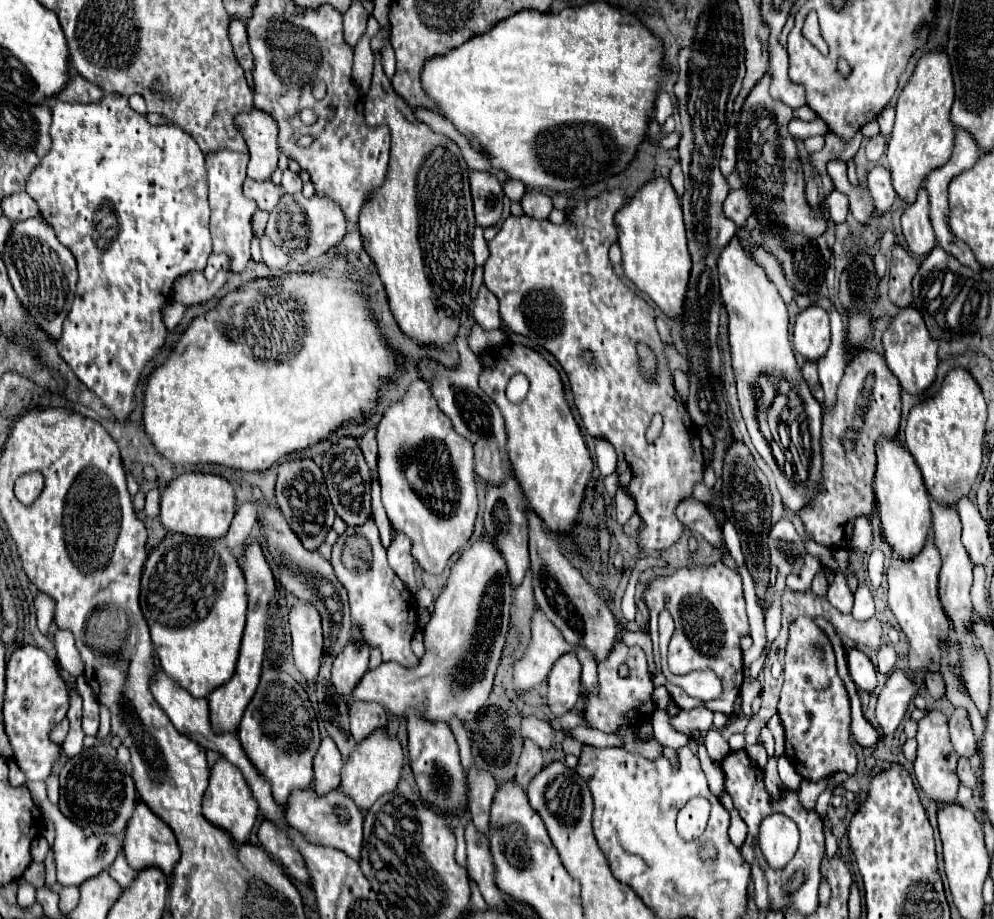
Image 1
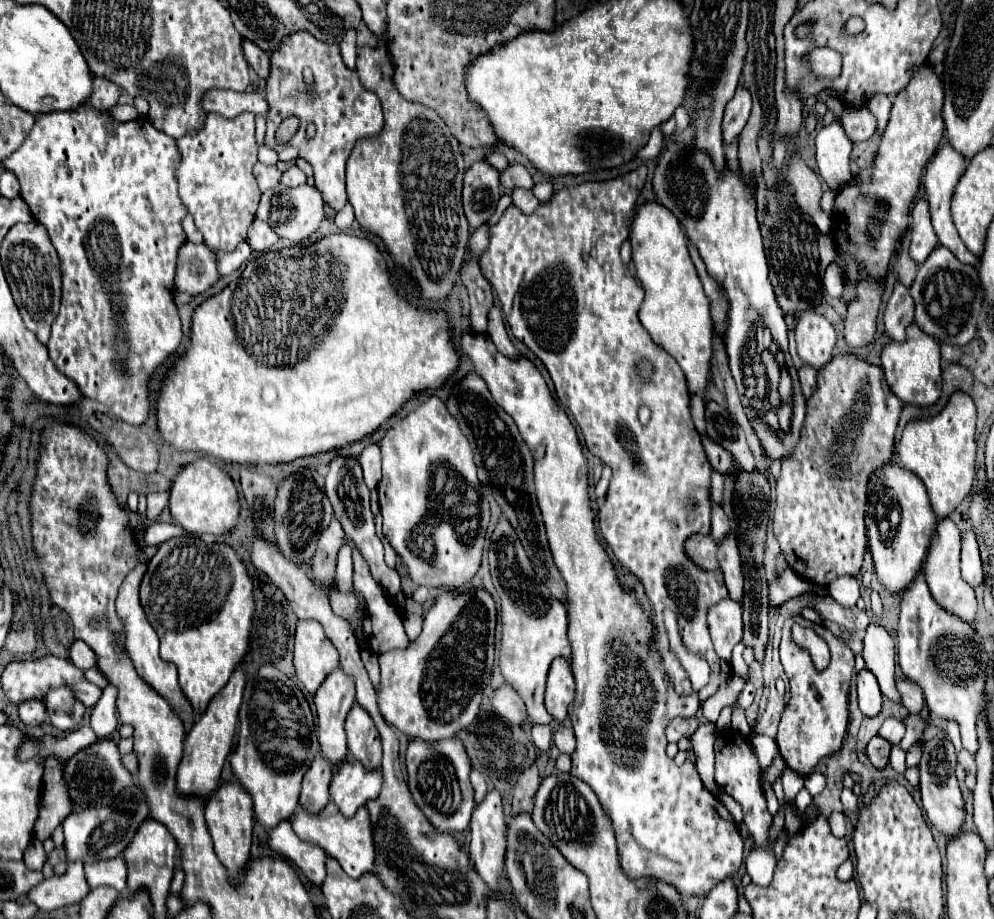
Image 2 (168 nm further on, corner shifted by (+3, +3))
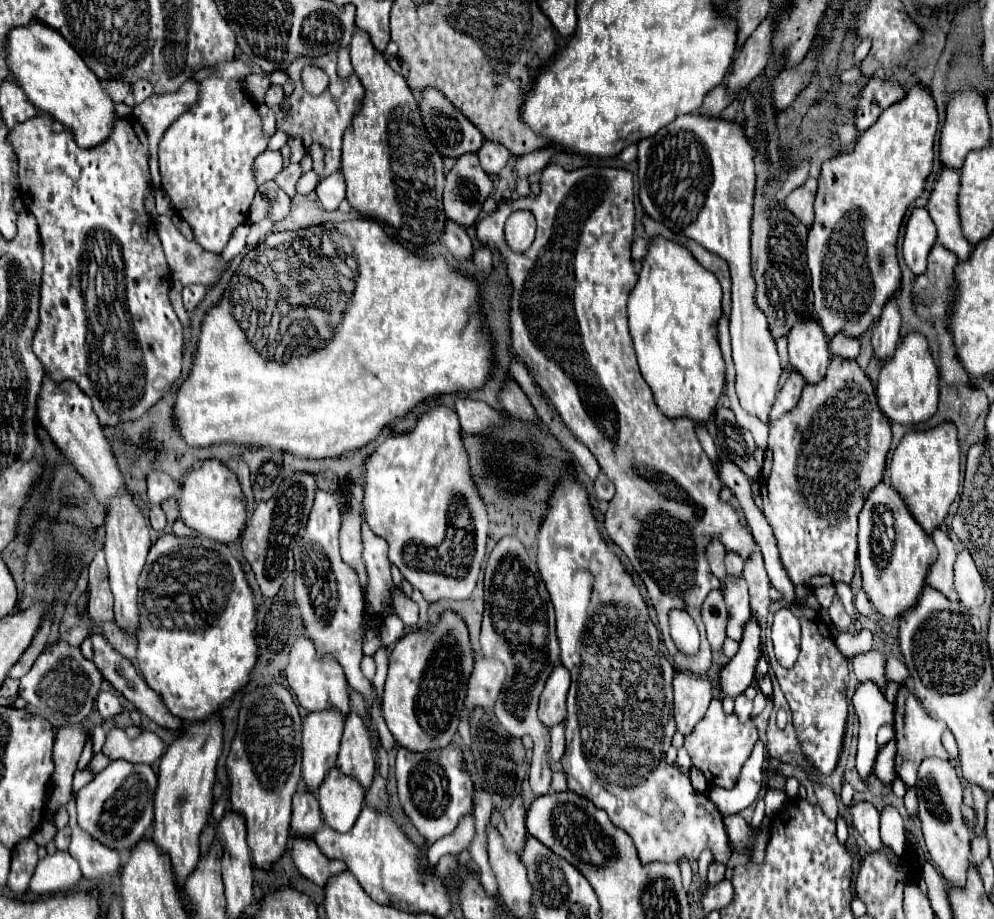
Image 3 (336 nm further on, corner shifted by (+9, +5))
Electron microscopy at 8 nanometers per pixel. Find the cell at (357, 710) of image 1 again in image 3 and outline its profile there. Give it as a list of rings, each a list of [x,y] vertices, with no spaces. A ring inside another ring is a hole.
[[[351,711],[345,719],[345,731],[341,737],[341,747],[335,765],[345,775],[355,777],[365,789],[369,789],[375,777],[375,753],[371,747],[369,733],[357,711]]]

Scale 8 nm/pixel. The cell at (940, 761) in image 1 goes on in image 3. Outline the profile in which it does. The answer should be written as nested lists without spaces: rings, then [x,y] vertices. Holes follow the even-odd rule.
[[[939,757],[923,759],[923,763],[919,765],[917,793],[919,793],[919,819],[923,825],[923,837],[929,857],[947,885],[963,887],[967,879],[967,869],[969,865],[973,865],[973,857],[969,851],[971,831],[967,829],[967,823],[961,815],[963,787],[949,761]]]

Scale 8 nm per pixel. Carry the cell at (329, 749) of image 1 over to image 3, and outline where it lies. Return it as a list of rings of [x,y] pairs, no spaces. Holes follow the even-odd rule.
[[[301,785],[293,797],[291,835],[305,835],[305,839],[311,839],[315,831],[321,827],[323,827],[323,819],[317,797]]]

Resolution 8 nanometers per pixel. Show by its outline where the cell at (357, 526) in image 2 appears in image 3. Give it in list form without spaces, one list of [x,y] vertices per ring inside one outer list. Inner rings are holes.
[[[397,587],[393,589],[393,607],[395,607],[397,617],[399,617],[409,629],[419,629],[419,627],[421,627],[417,605],[415,605],[409,597],[405,597]]]

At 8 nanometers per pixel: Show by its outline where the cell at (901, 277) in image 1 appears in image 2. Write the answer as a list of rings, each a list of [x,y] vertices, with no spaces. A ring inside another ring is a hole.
[[[897,281],[891,293],[891,299],[885,309],[885,331],[889,337],[903,341],[905,339],[905,329],[913,323],[913,297],[909,295],[909,289]]]

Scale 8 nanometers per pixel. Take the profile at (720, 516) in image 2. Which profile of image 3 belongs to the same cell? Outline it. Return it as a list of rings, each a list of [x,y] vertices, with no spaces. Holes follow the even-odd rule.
[[[727,553],[725,557],[725,565],[727,565],[727,575],[733,575],[735,579],[743,575],[743,559],[735,553]]]

